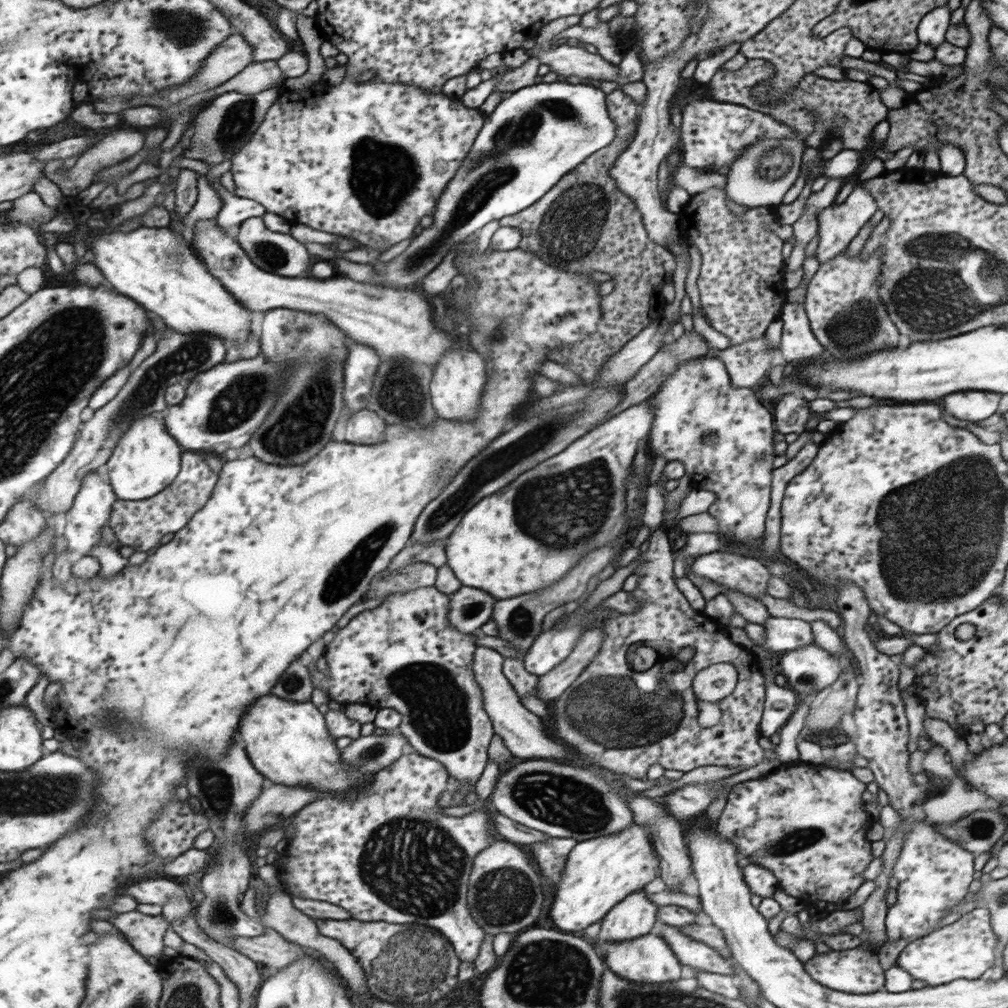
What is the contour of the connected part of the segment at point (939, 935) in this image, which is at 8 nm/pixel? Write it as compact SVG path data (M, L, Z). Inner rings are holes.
M977 906L953 923L907 943L894 964L905 970L911 978L923 980L929 986L944 985L957 979L979 979L987 968L993 966L995 942L997 940L989 928L989 910L985 906Z

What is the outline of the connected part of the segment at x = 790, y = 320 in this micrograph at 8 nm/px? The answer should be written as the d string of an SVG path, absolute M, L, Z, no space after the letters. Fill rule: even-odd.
M785 302L781 310L781 334L778 350L787 368L797 369L803 360L821 356L821 344L809 329L804 304Z

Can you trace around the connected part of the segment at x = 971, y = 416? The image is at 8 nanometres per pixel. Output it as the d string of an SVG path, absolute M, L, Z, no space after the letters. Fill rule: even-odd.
M969 390L949 394L943 398L945 412L951 416L969 422L979 423L981 420L992 422L995 418L995 408L999 402L999 394L983 390Z

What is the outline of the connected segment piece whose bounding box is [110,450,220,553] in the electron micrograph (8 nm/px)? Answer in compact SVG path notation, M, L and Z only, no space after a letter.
M191 451L182 454L181 472L172 485L155 497L145 500L117 499L110 526L121 545L127 545L133 550L151 553L161 545L163 536L184 529L195 513L203 509L216 490L220 474L215 474L209 464Z

